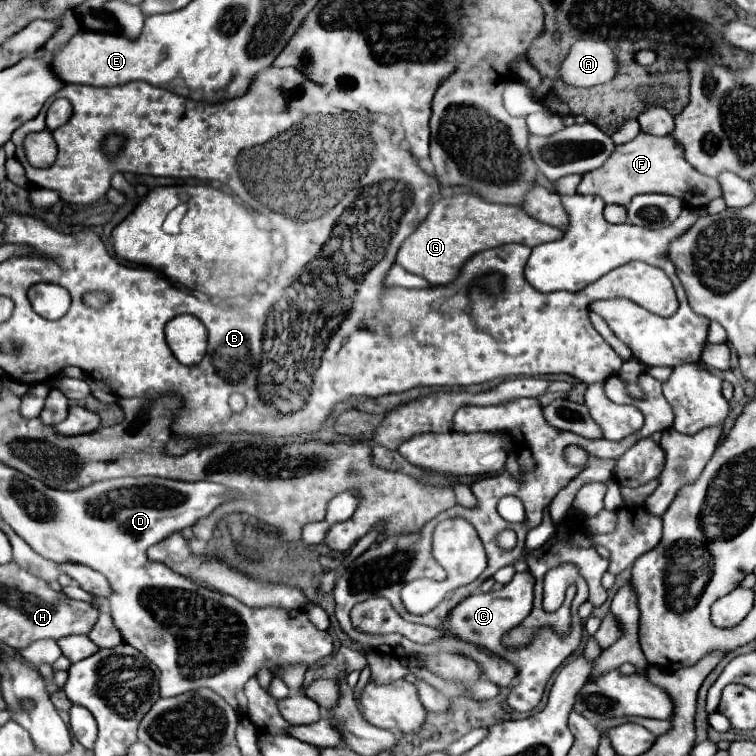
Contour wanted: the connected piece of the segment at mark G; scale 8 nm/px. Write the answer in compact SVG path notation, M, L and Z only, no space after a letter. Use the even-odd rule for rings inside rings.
M458 193L456 197L442 197L434 203L430 215L402 243L396 255L396 263L400 263L410 273L424 277L432 285L448 285L456 281L462 265L474 253L506 243L522 243L528 247L536 247L544 241L558 241L562 235L564 233L560 229L536 221L522 207L488 203L478 195Z

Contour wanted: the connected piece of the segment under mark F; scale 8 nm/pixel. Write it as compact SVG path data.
M640 133L634 141L618 145L614 155L596 171L582 175L578 185L582 195L600 195L606 203L628 205L628 201L638 193L666 193L680 197L690 207L706 207L712 199L722 197L720 183L714 177L702 175L684 161L684 149L672 137L654 137Z

